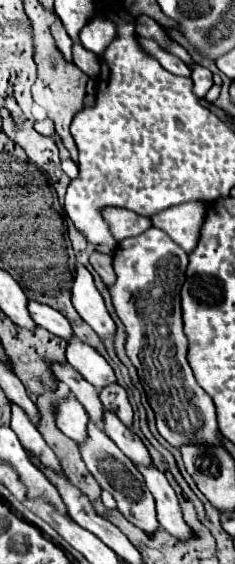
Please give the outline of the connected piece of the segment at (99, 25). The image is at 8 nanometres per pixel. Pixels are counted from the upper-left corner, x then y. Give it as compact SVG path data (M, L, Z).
M94 17L90 23L82 27L78 33L80 45L96 55L102 55L104 49L112 43L114 39L114 23L108 17Z

